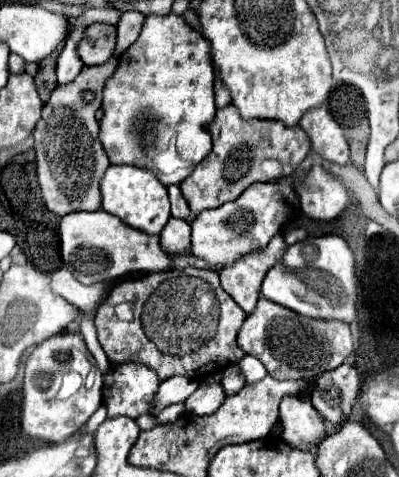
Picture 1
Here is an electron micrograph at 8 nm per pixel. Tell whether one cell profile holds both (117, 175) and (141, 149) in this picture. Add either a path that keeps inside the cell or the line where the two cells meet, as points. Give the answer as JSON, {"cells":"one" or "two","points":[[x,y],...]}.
{"cells":"two","points":[[111,165],[132,165],[138,168],[145,168],[153,172],[153,175],[167,187]]}

